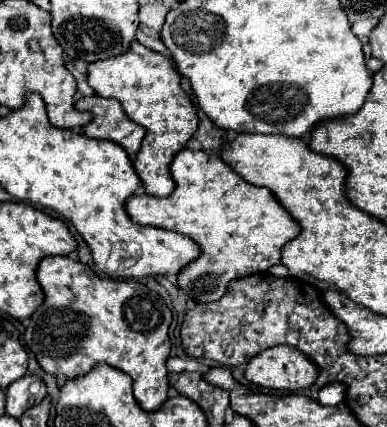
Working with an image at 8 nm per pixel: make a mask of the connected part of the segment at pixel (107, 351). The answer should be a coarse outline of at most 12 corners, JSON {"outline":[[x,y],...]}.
{"outline":[[42,259],[24,339],[64,383],[126,371],[168,399],[172,313],[138,281]]}

